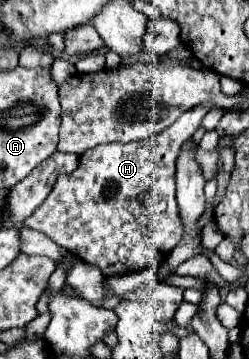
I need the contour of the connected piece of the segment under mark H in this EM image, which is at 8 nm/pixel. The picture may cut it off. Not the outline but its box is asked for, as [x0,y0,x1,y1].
[23,107,207,277]

